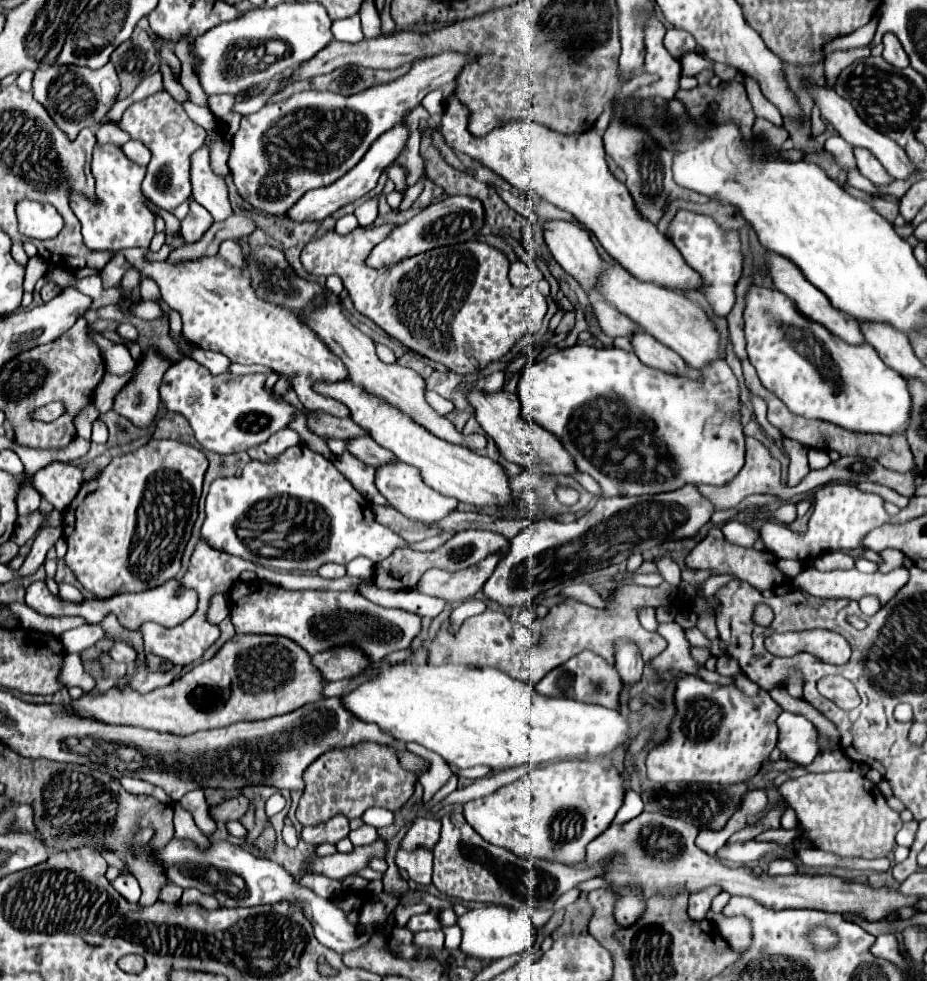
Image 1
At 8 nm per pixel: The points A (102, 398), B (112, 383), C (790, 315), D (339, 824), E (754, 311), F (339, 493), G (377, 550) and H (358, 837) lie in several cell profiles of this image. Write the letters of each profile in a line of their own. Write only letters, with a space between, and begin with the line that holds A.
A B
C E
D
F G
H

